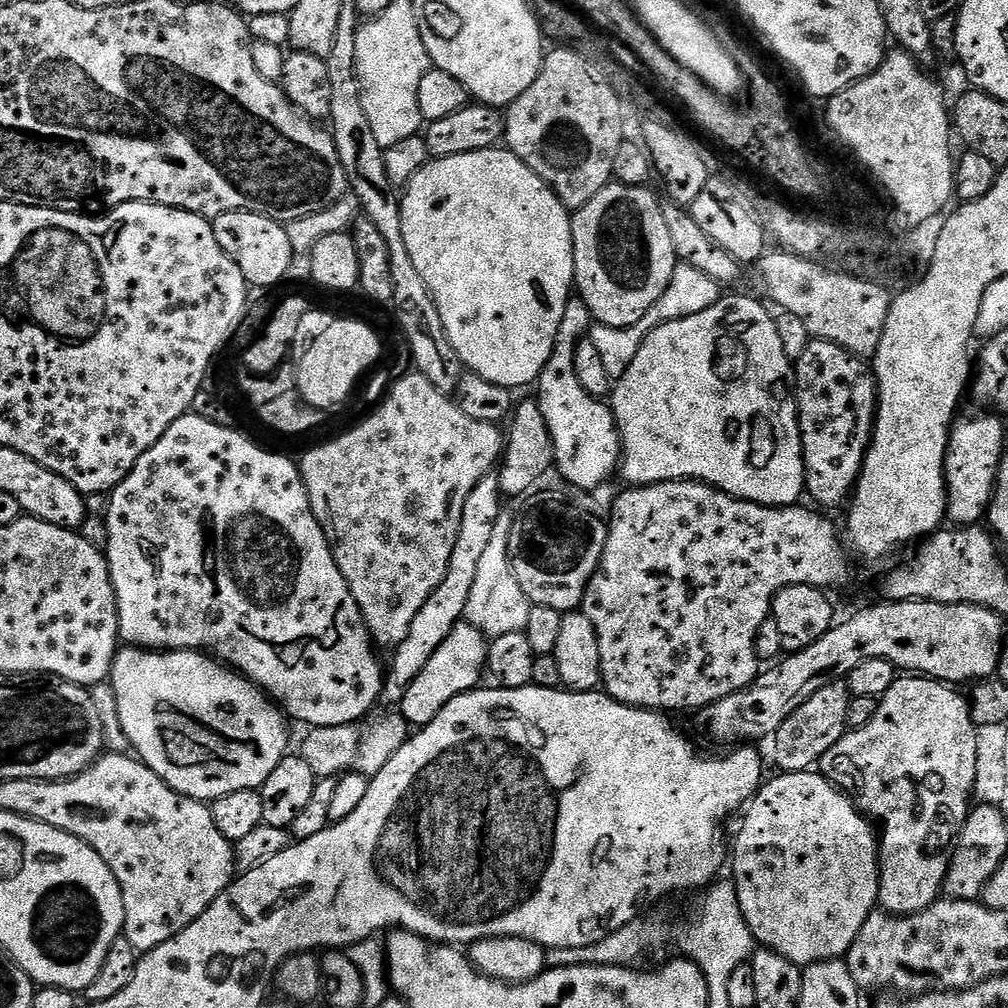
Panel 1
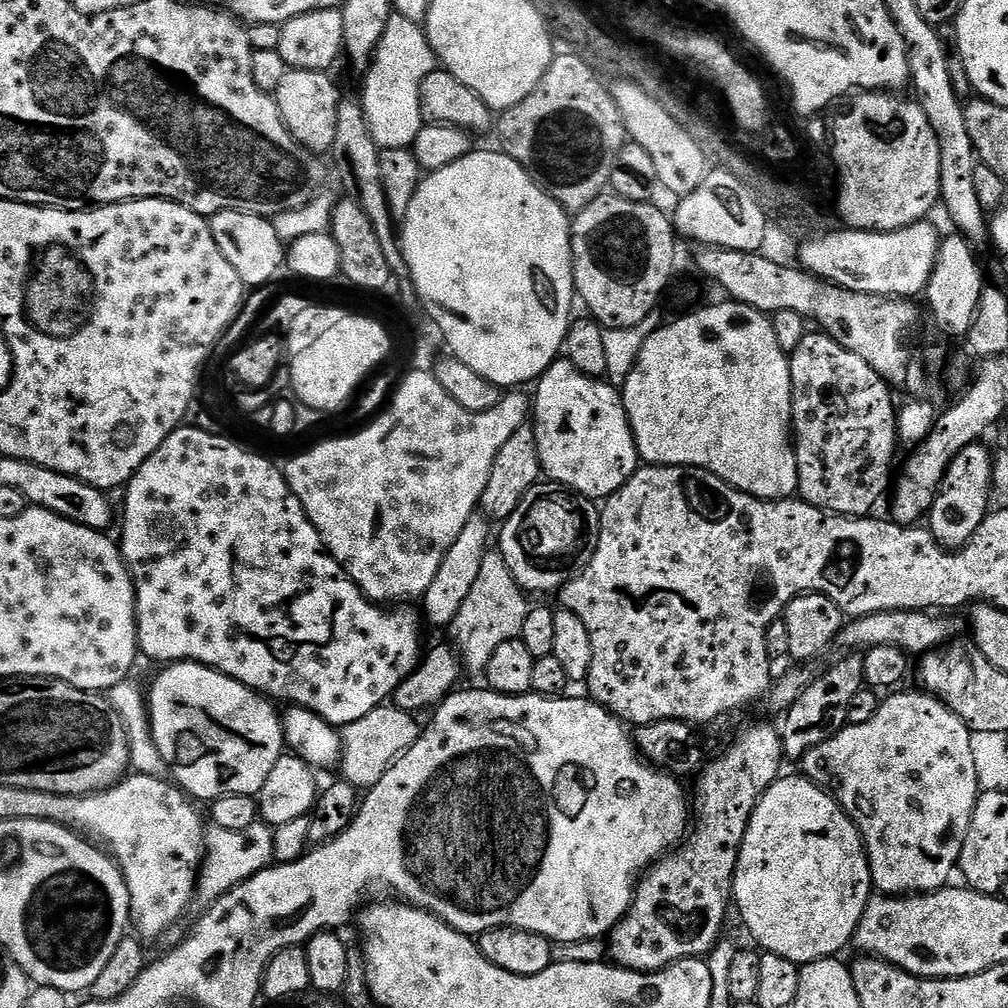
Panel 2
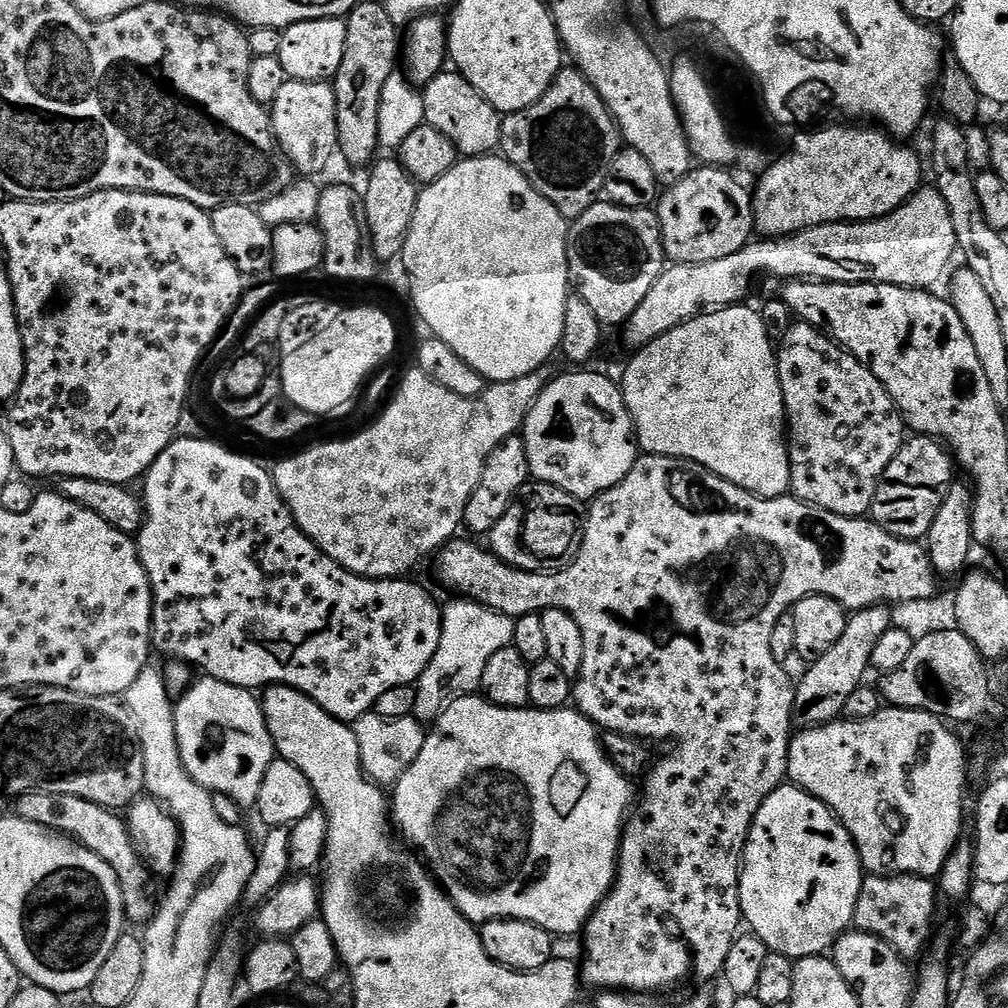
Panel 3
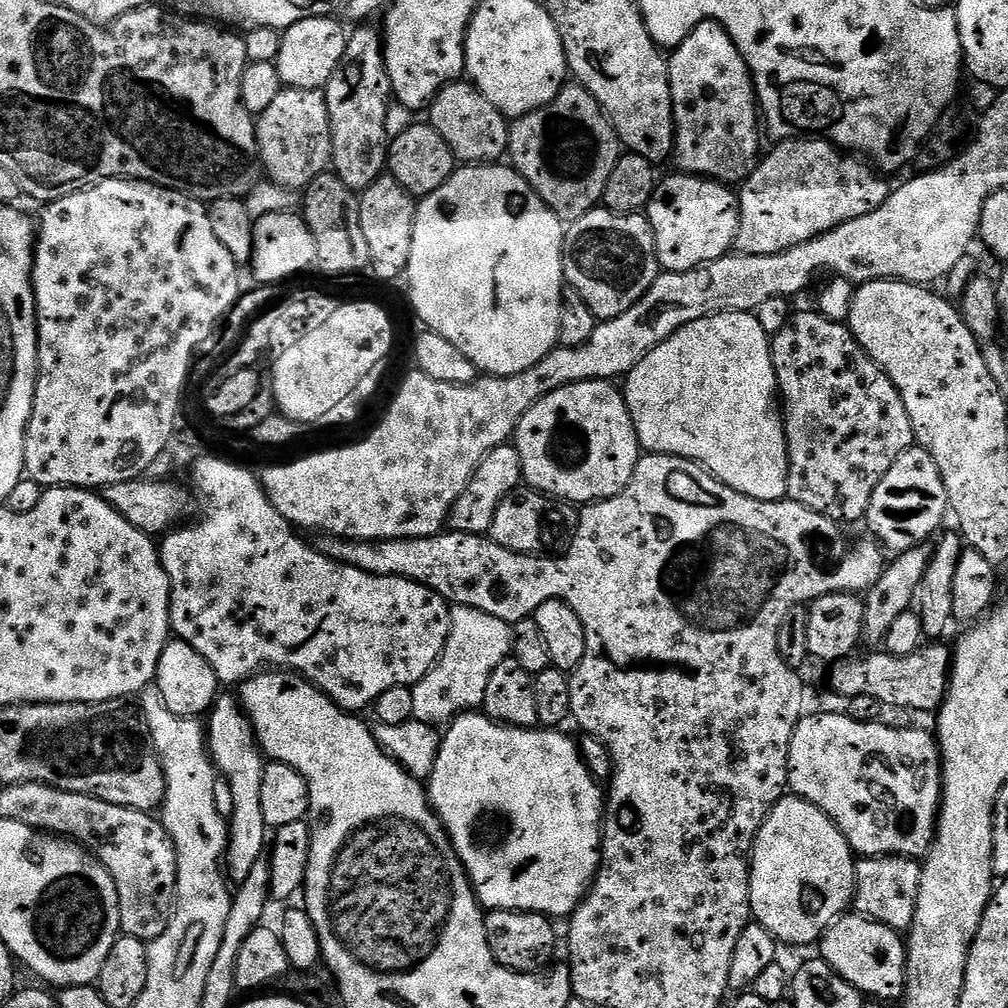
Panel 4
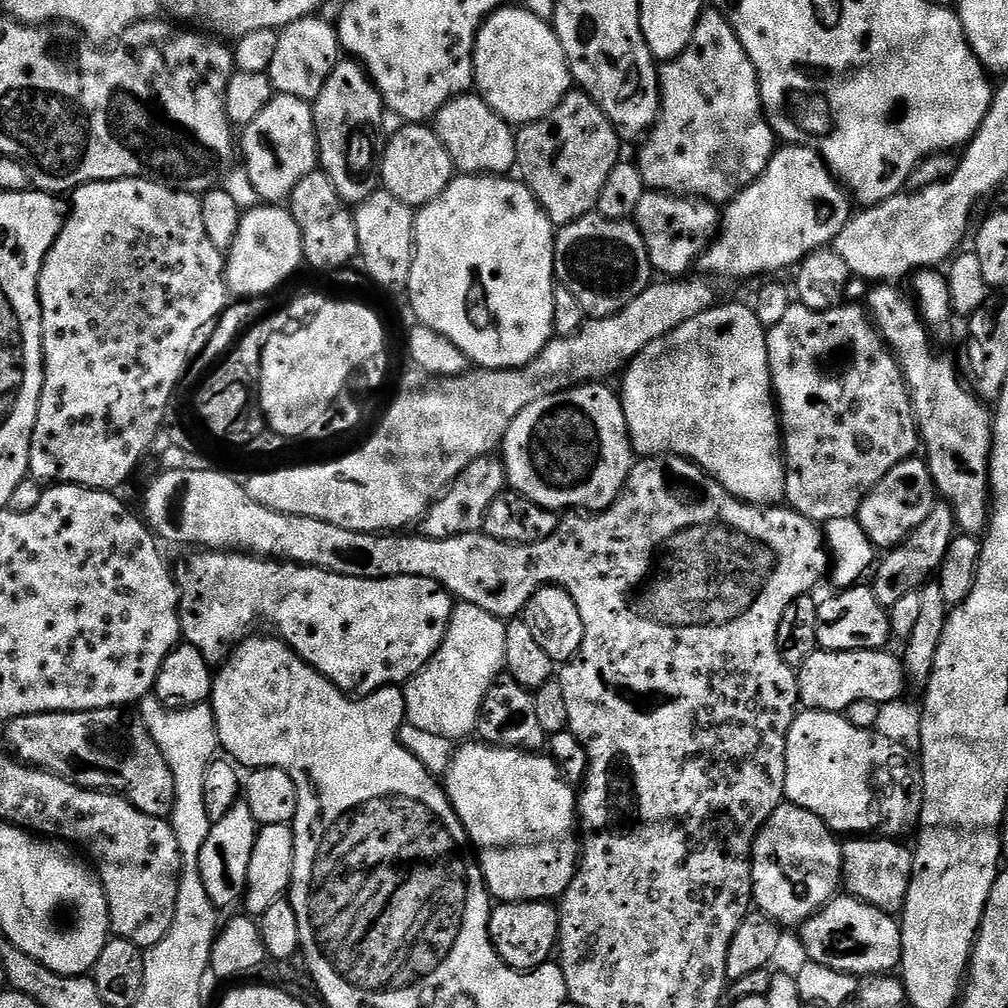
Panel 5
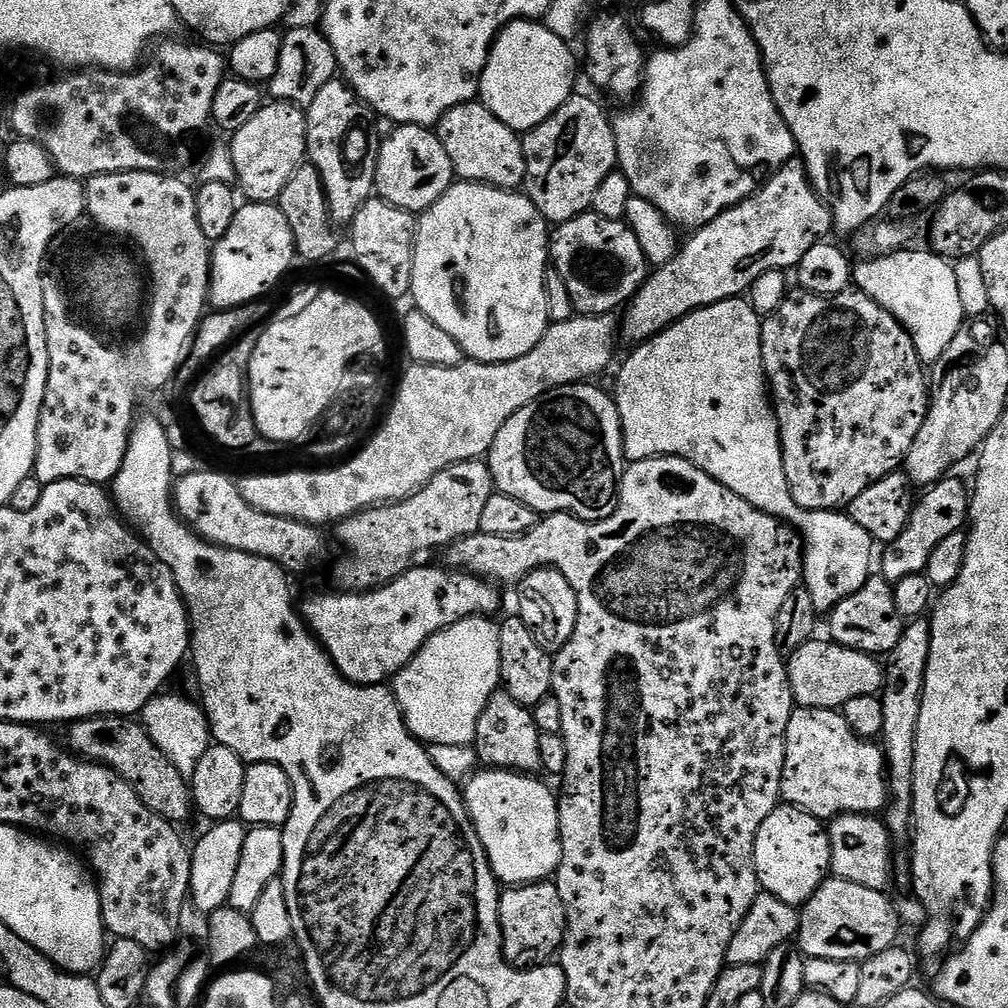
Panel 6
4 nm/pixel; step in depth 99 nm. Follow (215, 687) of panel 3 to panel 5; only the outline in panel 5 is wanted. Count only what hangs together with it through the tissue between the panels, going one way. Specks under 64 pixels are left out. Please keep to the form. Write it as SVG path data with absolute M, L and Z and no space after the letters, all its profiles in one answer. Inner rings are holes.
M237 802L221 820L213 823L206 846L202 846L200 873L202 886L206 886L206 894L210 894L210 902L218 910L232 908L235 904L237 907L243 901L250 874L250 854L254 851L257 831L254 814L250 814L250 806L243 802Z

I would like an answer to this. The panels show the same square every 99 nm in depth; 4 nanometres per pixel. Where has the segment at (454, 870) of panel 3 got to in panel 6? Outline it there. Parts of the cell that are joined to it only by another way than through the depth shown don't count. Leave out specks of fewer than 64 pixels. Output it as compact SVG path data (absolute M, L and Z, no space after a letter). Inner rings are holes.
M490 768L477 771L462 788L464 805L486 850L492 873L504 886L533 884L555 877L562 858L560 802L553 789L551 792L536 779L540 778Z

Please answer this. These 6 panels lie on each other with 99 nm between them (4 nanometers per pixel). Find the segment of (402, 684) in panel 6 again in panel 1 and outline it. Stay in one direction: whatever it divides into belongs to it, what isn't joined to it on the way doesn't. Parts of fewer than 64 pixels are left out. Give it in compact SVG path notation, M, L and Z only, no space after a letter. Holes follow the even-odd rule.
M501 514L498 518L498 526L494 526L494 535L482 553L474 577L474 587L470 589L470 598L466 601L464 611L464 620L480 629L489 638L524 631L526 618L530 618L533 606L532 601L526 598L522 586L518 586L518 578L512 569L512 559L508 553L512 522L513 517L508 514ZM399 711L389 712L392 712L389 716L384 716L373 724L312 728L309 736L301 742L298 754L306 762L306 766L314 770L317 778L336 778L346 772L361 772L369 778L376 776L378 770L382 770L382 766L386 766L386 762L390 762L390 758L394 758L398 750L402 750L410 735L407 719Z

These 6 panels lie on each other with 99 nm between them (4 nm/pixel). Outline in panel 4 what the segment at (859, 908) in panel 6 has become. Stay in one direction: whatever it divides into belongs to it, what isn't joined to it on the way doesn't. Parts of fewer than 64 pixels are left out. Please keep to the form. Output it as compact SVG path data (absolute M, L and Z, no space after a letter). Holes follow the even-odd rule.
M845 914L836 919L826 929L819 941L819 959L826 961L830 967L839 974L850 986L854 986L865 997L873 996L876 1000L899 1001L904 994L904 975L908 972L908 949L906 940L901 933L896 932L890 926L882 926L874 922L868 916L859 914Z

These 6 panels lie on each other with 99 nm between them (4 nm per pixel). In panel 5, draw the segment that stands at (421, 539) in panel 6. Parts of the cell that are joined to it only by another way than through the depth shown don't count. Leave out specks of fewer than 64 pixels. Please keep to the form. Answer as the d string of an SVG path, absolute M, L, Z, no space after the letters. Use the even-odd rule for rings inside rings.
M499 455L474 458L474 462L470 462L470 466L462 470L462 474L424 515L423 535L430 538L454 538L462 534L481 531L486 518L486 510L490 510L490 502L494 502L498 494L506 491L507 482L508 475L504 469L504 461Z

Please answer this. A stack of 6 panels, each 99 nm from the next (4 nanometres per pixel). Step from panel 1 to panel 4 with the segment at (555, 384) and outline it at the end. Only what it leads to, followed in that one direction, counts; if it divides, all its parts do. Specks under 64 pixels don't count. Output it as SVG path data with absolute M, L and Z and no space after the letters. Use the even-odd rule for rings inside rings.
M606 380L563 384L558 390L546 394L526 410L515 430L514 446L522 462L523 483L545 496L567 500L573 506L587 506L618 495L630 482L642 455L624 393L615 383Z

